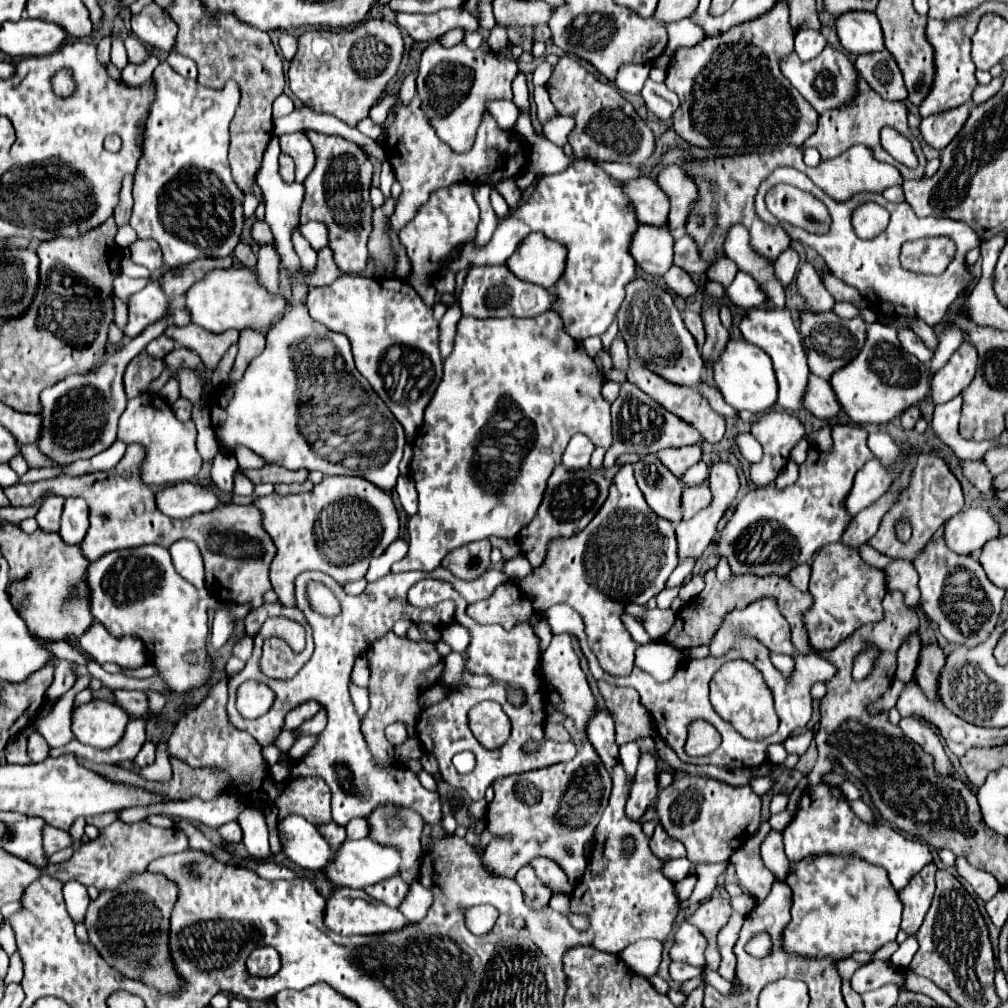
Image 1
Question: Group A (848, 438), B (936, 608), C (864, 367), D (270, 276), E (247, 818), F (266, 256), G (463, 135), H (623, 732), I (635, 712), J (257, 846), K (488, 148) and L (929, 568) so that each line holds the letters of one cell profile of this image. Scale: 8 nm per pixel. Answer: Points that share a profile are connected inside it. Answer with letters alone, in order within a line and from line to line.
A
B L
C
D F
E J
G
H I
K

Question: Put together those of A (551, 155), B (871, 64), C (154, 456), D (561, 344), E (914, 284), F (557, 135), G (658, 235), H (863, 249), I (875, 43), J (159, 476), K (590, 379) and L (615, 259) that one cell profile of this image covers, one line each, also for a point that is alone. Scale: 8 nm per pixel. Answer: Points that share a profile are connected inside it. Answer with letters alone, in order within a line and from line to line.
A
B
C J
D K
E H
F
G
I
L

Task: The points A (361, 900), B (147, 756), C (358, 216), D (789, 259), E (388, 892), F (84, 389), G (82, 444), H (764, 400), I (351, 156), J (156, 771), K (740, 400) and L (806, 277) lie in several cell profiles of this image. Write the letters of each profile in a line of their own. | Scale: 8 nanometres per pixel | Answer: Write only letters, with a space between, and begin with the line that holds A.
A
B
C I
D
E
F G
H K
J
L

